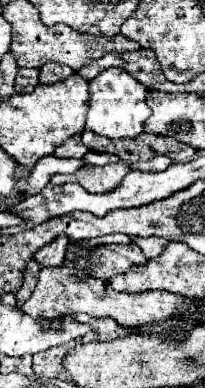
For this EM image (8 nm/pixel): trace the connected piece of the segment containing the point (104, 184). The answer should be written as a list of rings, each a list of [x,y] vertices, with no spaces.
[[[120,161],[120,163],[110,163],[104,167],[94,167],[94,165],[82,165],[76,173],[72,175],[52,175],[52,185],[64,185],[64,183],[78,183],[88,193],[108,193],[108,189],[116,189],[120,181],[130,172],[129,165]]]

